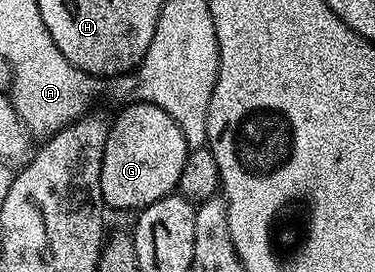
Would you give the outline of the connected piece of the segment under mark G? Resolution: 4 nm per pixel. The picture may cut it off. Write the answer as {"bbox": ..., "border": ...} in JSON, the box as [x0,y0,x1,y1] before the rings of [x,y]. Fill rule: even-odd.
{"bbox":[101,102,190,212],"border":[[[130,102],[117,114],[117,119],[112,119],[105,155],[101,165],[101,200],[110,211],[133,210],[140,212],[146,206],[155,204],[155,200],[166,198],[168,194],[176,191],[179,184],[179,175],[183,172],[183,160],[187,160],[190,149],[179,124],[163,112],[155,104],[146,102]]]}

